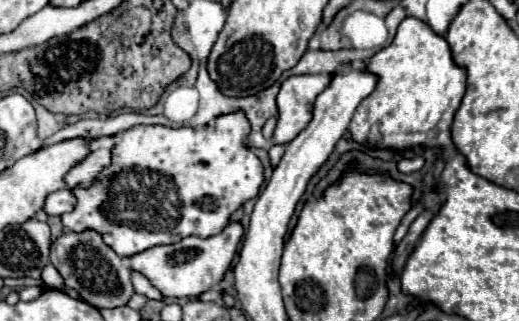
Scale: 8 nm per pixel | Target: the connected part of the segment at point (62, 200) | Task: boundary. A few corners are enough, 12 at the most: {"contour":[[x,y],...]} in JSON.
{"contour":[[69,188],[49,194],[47,214],[71,212],[77,198]]}

